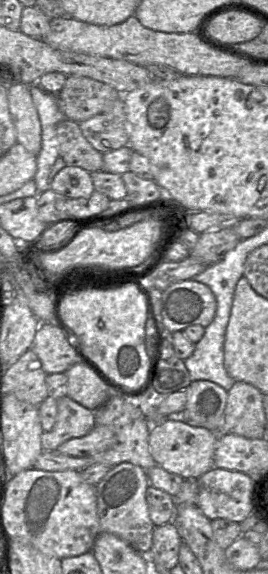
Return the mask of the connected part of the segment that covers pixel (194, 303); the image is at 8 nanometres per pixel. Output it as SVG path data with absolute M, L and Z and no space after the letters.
M193 279L173 283L162 291L162 323L166 333L193 325L205 328L213 321L216 309L211 289Z

